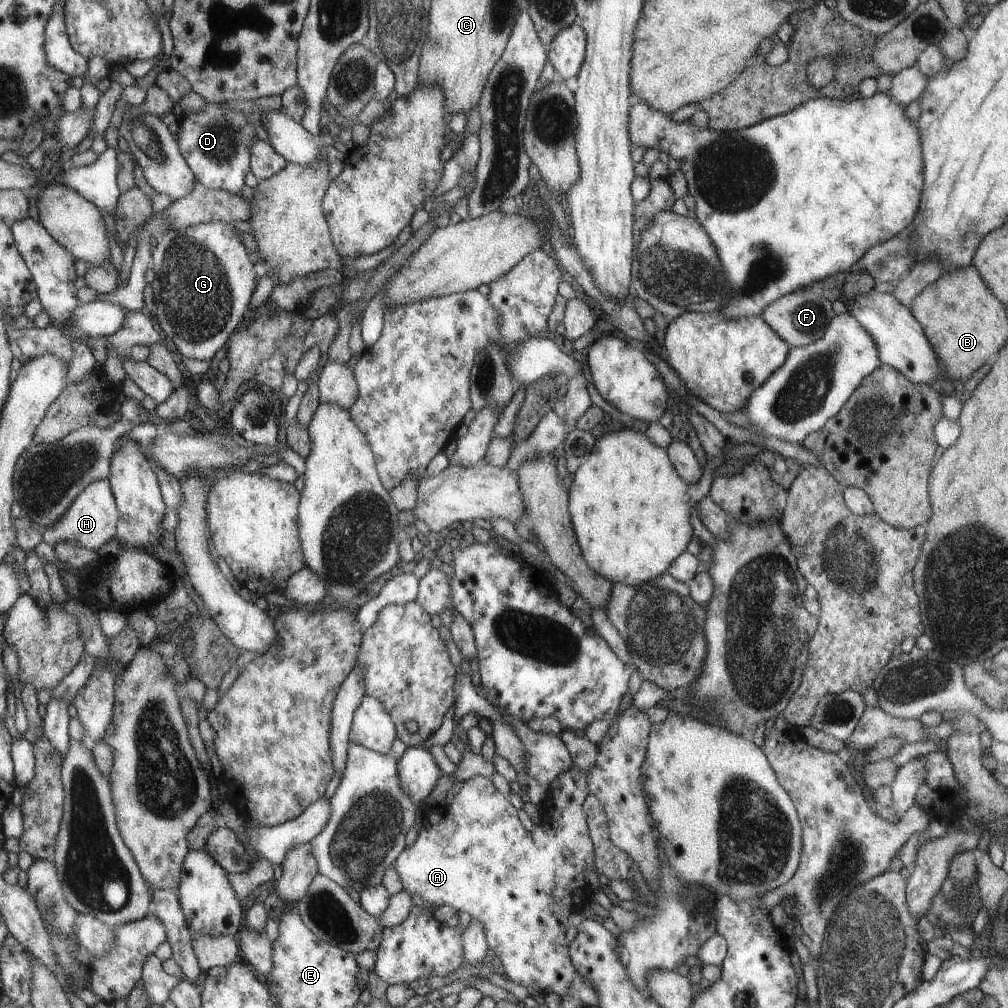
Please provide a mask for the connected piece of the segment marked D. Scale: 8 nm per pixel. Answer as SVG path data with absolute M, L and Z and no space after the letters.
M207 103L198 113L189 113L178 119L176 143L192 169L193 176L208 189L239 193L244 174L249 171L248 148L255 142L255 129L241 111L227 109L223 103Z

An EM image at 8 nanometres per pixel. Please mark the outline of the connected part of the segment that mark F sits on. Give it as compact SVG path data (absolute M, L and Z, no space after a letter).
M807 288L801 291L780 296L779 299L772 300L759 316L763 318L765 324L768 324L777 336L784 340L789 348L800 347L814 340L820 339L824 335L829 322L835 316L831 309L831 303L822 294L822 291L815 288Z

